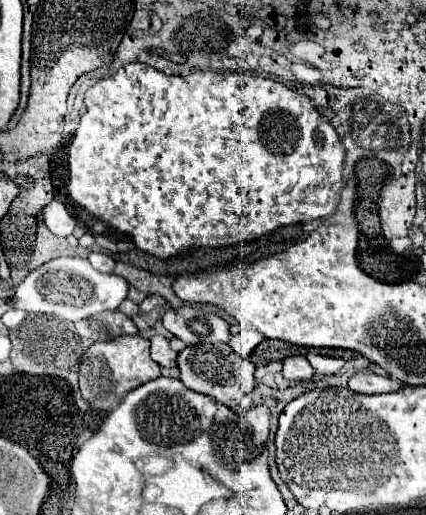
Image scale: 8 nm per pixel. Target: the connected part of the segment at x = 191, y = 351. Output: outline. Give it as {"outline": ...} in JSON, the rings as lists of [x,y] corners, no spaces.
{"outline":[[[202,342],[200,346],[188,346],[178,356],[180,380],[186,388],[206,394],[228,408],[236,408],[236,400],[250,394],[254,390],[254,364],[246,358],[232,354],[228,344],[208,344]]]}

